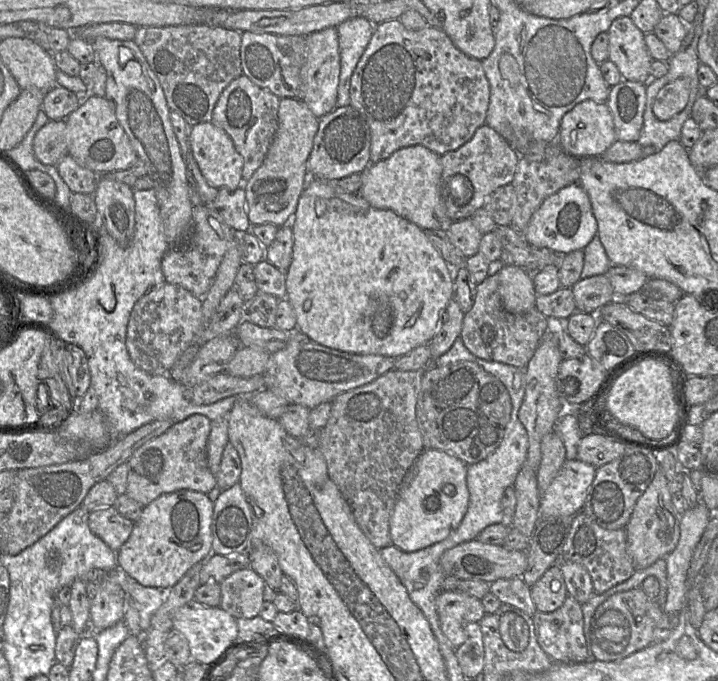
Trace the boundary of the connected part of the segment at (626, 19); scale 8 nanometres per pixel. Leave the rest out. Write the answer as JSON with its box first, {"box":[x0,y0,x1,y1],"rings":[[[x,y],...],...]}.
{"box":[609,16,651,84],"rings":[[[621,16],[616,18],[609,29],[609,57],[619,69],[622,80],[630,80],[647,84],[651,80],[651,57],[647,45],[645,43],[645,33],[643,33],[631,20],[629,16]]]}

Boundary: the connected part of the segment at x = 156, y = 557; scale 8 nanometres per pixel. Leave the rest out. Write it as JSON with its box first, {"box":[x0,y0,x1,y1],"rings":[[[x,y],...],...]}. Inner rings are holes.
{"box":[116,490,214,591],"rings":[[[192,490],[162,494],[144,506],[130,537],[116,553],[119,570],[142,586],[168,591],[193,565],[213,553],[213,511],[214,503],[207,494]]]}

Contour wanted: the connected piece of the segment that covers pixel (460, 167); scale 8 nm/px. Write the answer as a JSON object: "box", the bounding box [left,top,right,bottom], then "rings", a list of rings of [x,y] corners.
{"box":[440,123,520,221],"rings":[[[486,123],[477,128],[472,138],[456,150],[440,155],[442,164],[441,195],[448,217],[458,221],[483,207],[487,197],[514,178],[520,155]]]}

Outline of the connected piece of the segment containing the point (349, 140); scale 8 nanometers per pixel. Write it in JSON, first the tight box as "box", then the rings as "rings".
{"box":[307,105,370,180],"rings":[[[351,105],[335,107],[319,118],[318,130],[307,161],[310,177],[334,180],[363,172],[370,161],[370,128],[365,117]]]}

